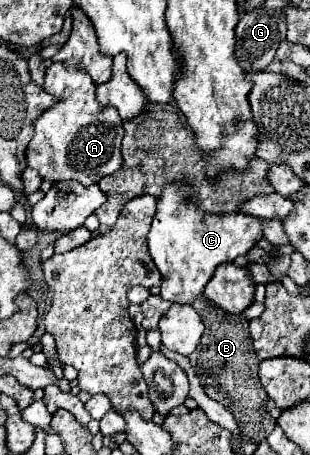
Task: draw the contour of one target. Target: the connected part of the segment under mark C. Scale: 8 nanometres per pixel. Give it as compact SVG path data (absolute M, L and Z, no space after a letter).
M179 184L165 186L159 198L155 220L147 236L149 254L163 276L161 298L175 304L191 304L203 294L205 284L211 280L219 264L233 262L237 256L247 254L259 238L261 238L259 218L239 212L209 216L207 212L195 208L189 196L189 188Z

